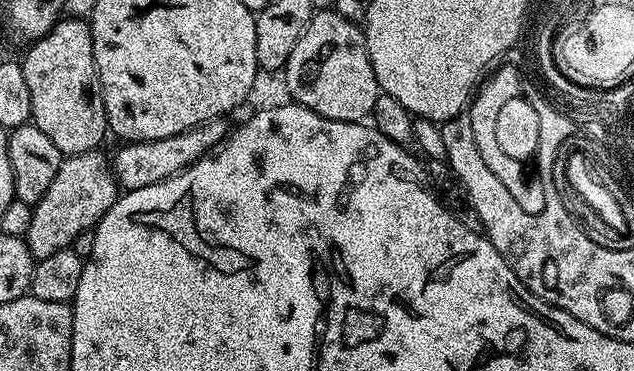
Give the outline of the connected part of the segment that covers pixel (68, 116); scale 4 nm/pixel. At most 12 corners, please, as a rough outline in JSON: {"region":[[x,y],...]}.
{"region":[[62,17],[20,60],[62,156],[107,136],[93,28]]}

